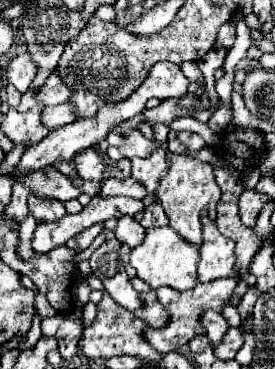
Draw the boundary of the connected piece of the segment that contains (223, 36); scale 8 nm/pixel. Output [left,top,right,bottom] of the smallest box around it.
[216,24,235,48]

